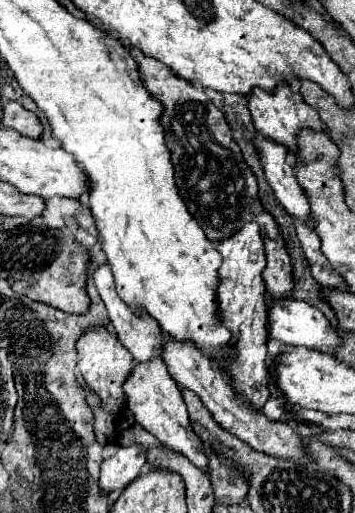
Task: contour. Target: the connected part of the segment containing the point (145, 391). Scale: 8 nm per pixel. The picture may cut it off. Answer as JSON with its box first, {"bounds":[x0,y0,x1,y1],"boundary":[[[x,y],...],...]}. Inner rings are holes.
{"bounds":[123,357,207,471],"boundary":[[[153,357],[151,361],[139,363],[131,369],[129,377],[123,383],[123,391],[127,397],[127,409],[135,415],[135,421],[145,427],[151,435],[155,435],[163,445],[183,453],[191,463],[199,469],[207,471],[207,457],[203,455],[201,439],[191,429],[191,421],[187,415],[187,407],[181,399],[181,393],[177,389],[177,383],[171,379],[165,363],[159,357]]]}

